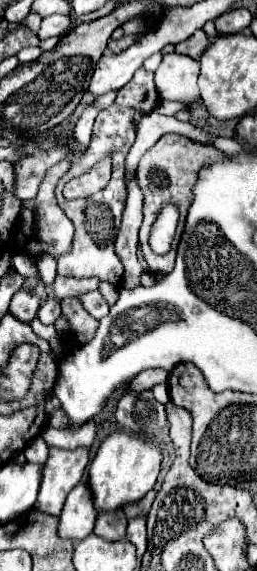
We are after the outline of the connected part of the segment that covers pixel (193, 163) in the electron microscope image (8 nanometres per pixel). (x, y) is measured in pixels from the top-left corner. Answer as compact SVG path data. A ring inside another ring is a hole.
M167 133L163 135L151 149L147 149L139 161L139 167L137 167L137 181L139 181L139 187L143 191L143 225L139 229L138 242L139 247L149 269L151 271L163 271L163 273L171 273L173 271L173 265L175 265L175 253L177 253L178 244L180 242L185 221L187 217L187 211L193 203L193 187L199 179L199 171L211 161L211 155L215 155L215 161L219 157L223 157L223 153L215 147L207 147L207 145L199 145L183 135L175 135L175 133ZM165 201L173 201L177 203L179 207L179 223L176 229L175 238L173 241L173 249L169 255L155 255L151 249L149 249L149 229L153 225L153 217L157 215L157 209L161 205L165 205Z

